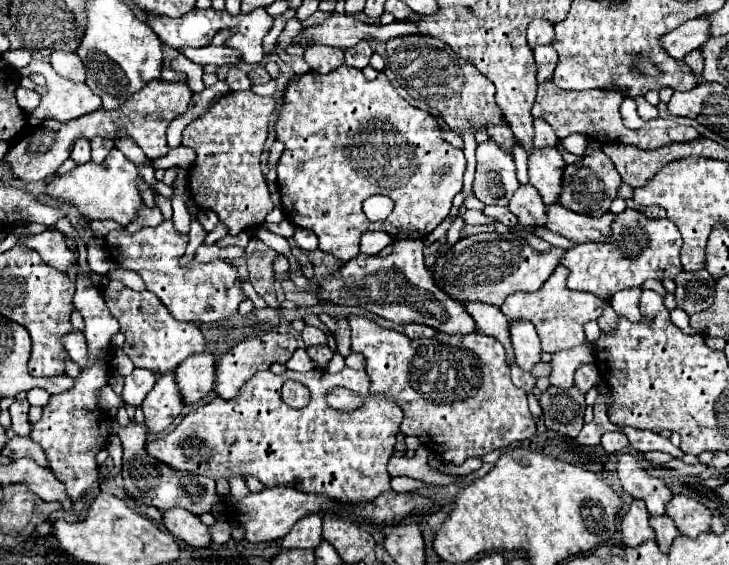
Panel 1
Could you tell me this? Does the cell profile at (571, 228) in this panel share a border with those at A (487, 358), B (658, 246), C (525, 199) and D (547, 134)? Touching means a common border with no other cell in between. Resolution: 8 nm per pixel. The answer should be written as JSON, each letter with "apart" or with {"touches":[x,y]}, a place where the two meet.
{"A":"apart","B":{"touches":[601,241]},"C":{"touches":[547,216]},"D":"apart"}

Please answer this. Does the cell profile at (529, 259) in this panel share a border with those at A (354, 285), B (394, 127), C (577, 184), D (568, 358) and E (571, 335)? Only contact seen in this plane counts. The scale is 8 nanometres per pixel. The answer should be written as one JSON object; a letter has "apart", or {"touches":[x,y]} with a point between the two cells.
{"A":{"touches":[442,289]},"B":"apart","C":"apart","D":"apart","E":{"touches":[530,292]}}

